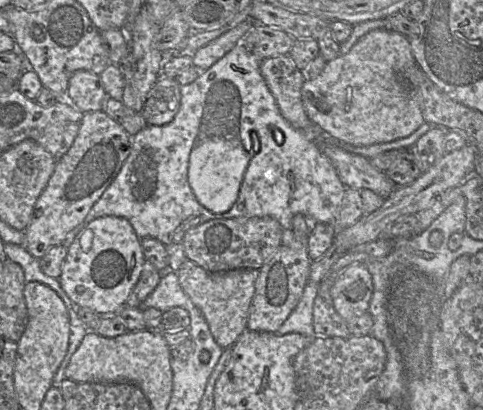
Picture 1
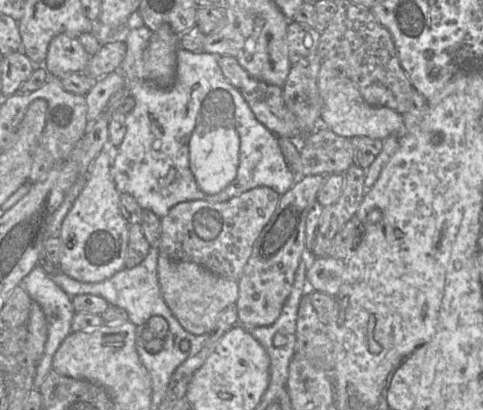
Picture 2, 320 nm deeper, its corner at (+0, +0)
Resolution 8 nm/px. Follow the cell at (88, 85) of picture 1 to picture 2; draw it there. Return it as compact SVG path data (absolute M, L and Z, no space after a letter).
M55 36L48 47L43 67L52 78L69 72L85 72L90 56L76 37Z

